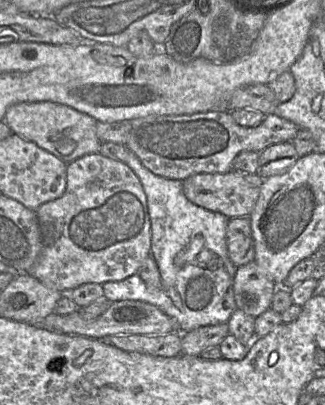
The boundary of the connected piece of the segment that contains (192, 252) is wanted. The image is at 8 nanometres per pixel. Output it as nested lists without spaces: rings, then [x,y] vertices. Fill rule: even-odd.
[[[132,151],[129,152],[127,165],[138,176],[146,195],[151,220],[150,255],[157,263],[162,288],[159,291],[150,291],[136,273],[120,281],[108,281],[101,284],[104,297],[111,302],[138,300],[150,303],[173,318],[181,333],[189,332],[202,326],[226,323],[237,310],[233,285],[238,267],[229,257],[226,241],[229,218],[221,213],[206,210],[190,202],[183,193],[182,181],[155,175],[143,166]]]

